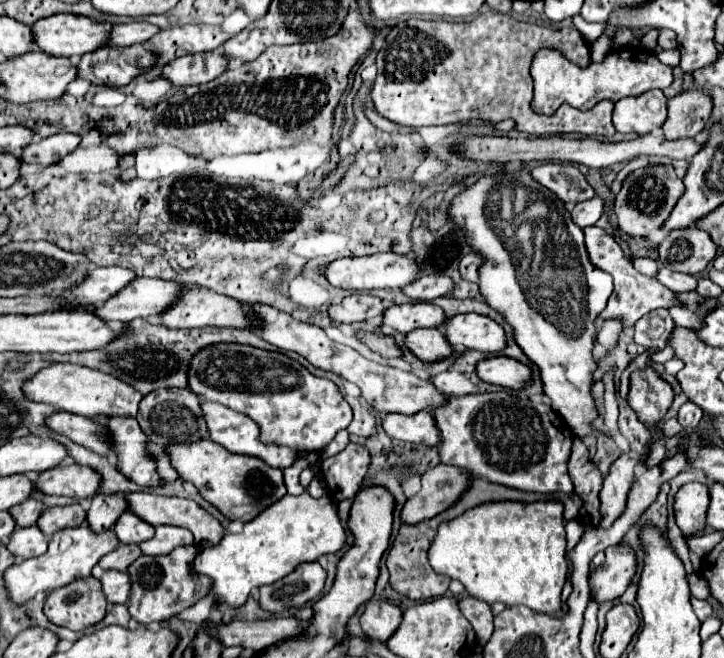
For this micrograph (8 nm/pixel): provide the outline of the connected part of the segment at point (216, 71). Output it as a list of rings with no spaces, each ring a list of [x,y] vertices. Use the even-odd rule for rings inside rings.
[[[200,52],[188,54],[172,60],[162,68],[162,78],[172,86],[192,86],[206,84],[218,78],[226,70],[226,58],[220,58],[220,52]]]

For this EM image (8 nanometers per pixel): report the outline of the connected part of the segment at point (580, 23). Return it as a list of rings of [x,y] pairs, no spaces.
[[[580,14],[574,16],[572,22],[574,22],[574,26],[580,30],[580,34],[586,36],[586,40],[588,40],[590,44],[592,44],[592,42],[606,30],[606,24],[588,24]]]

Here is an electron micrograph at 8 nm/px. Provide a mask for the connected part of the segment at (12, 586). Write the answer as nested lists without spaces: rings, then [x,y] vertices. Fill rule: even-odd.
[[[82,524],[72,530],[56,532],[50,540],[46,554],[16,562],[4,572],[4,586],[8,590],[10,602],[20,606],[20,604],[32,600],[38,592],[50,592],[50,590],[70,584],[78,578],[88,578],[90,570],[98,564],[98,560],[104,554],[108,554],[108,550],[114,550],[116,546],[118,546],[118,542],[116,542],[116,536],[112,534],[112,530],[108,530],[104,534],[92,534],[88,530],[88,526]]]

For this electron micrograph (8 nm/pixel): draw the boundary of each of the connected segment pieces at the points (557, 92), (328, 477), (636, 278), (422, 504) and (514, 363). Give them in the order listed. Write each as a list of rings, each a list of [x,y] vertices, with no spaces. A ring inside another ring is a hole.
[[[616,48],[602,62],[592,62],[588,68],[580,68],[560,56],[556,50],[542,50],[532,62],[534,78],[534,102],[532,110],[538,114],[554,114],[562,104],[578,110],[590,110],[602,100],[618,102],[626,96],[640,96],[654,88],[668,88],[672,84],[672,68],[662,64],[656,54],[644,48]]]
[[[348,444],[340,454],[322,462],[322,480],[328,486],[328,494],[340,500],[352,500],[362,486],[362,480],[370,466],[370,454],[362,444]]]
[[[598,226],[584,228],[584,234],[586,234],[586,248],[588,248],[588,254],[590,254],[590,262],[596,264],[596,268],[606,270],[614,278],[614,292],[612,292],[612,296],[608,300],[608,306],[600,314],[602,320],[622,318],[624,328],[632,328],[634,322],[640,320],[644,314],[648,314],[648,312],[652,312],[656,308],[670,308],[672,304],[678,304],[678,300],[676,300],[672,290],[662,286],[656,278],[640,274],[632,266],[632,260],[624,256],[620,244],[616,242],[616,238],[612,234],[608,234],[606,230],[602,230]]]
[[[438,464],[426,470],[422,474],[420,492],[410,498],[400,512],[402,524],[412,526],[444,512],[448,506],[452,506],[452,502],[460,498],[464,484],[468,486],[468,476],[468,472],[456,470],[454,466],[446,464]]]
[[[488,356],[476,364],[476,374],[488,384],[498,384],[504,388],[522,388],[530,380],[530,368],[514,358]]]

